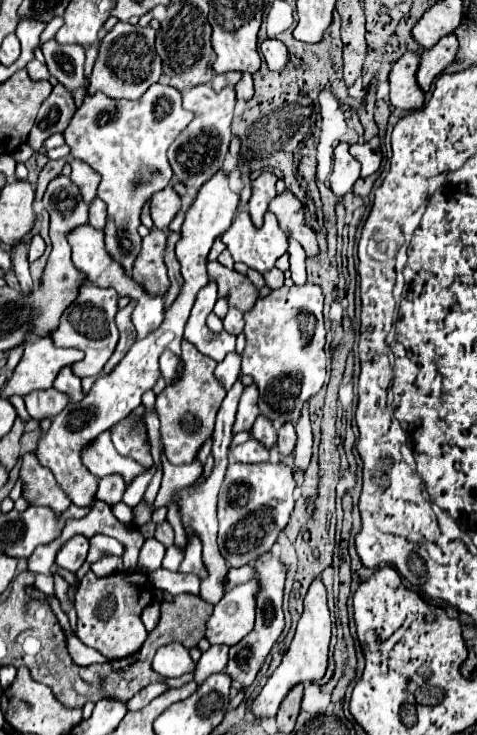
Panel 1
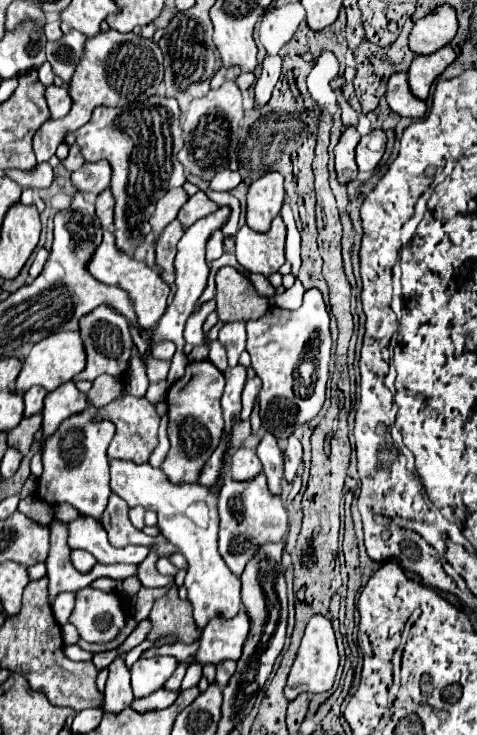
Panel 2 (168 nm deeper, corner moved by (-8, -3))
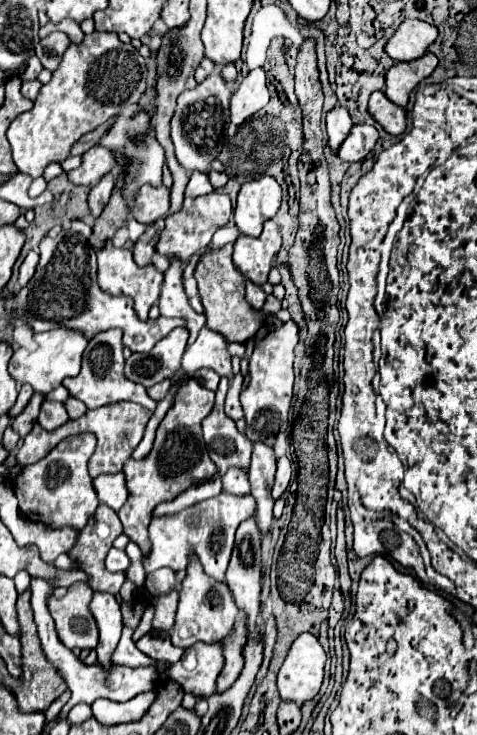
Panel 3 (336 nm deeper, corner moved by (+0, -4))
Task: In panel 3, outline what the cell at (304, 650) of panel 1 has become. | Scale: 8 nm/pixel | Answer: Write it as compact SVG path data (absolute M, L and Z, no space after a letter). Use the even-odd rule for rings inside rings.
M302 633L294 643L278 673L280 697L294 703L306 703L320 691L324 679L326 651L310 633Z

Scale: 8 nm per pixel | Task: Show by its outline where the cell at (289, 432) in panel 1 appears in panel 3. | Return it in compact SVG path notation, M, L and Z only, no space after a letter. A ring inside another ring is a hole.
M280 457L276 481L274 481L274 487L272 487L272 499L280 499L284 495L284 491L290 485L290 477L292 477L292 463L290 463L288 457Z

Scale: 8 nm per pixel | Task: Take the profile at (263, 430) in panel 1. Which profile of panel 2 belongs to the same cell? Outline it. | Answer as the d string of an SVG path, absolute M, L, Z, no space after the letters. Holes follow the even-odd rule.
M266 432L258 444L258 458L262 460L270 492L280 494L280 480L284 474L284 454L276 438L270 436L270 432Z

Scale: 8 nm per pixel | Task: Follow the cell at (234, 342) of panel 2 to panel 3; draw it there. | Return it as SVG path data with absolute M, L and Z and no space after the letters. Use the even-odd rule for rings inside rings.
M206 327L200 329L198 339L186 347L182 355L182 369L192 375L202 367L214 369L220 377L232 379L232 365L230 365L230 353L228 343L222 335L216 331L210 331Z

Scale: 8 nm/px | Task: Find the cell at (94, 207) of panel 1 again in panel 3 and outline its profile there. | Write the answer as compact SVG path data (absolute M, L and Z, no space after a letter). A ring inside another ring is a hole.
M106 173L98 185L94 185L90 189L90 197L88 197L88 203L90 203L90 211L94 217L98 217L104 209L104 205L108 203L110 195L112 195L112 189L114 189L114 173Z

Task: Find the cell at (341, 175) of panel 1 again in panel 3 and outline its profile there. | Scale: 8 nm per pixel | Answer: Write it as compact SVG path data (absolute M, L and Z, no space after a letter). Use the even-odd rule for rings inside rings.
M334 107L326 113L326 129L328 129L328 145L336 153L340 143L348 137L352 129L352 121L346 107Z

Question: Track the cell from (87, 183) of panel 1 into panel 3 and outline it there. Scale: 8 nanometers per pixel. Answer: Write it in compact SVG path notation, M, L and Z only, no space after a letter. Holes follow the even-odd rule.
M96 145L82 155L82 165L78 169L68 171L68 179L74 185L92 187L100 181L102 175L112 171L114 165L116 165L116 161L114 161L114 155L110 153L110 149L106 149L102 145Z

